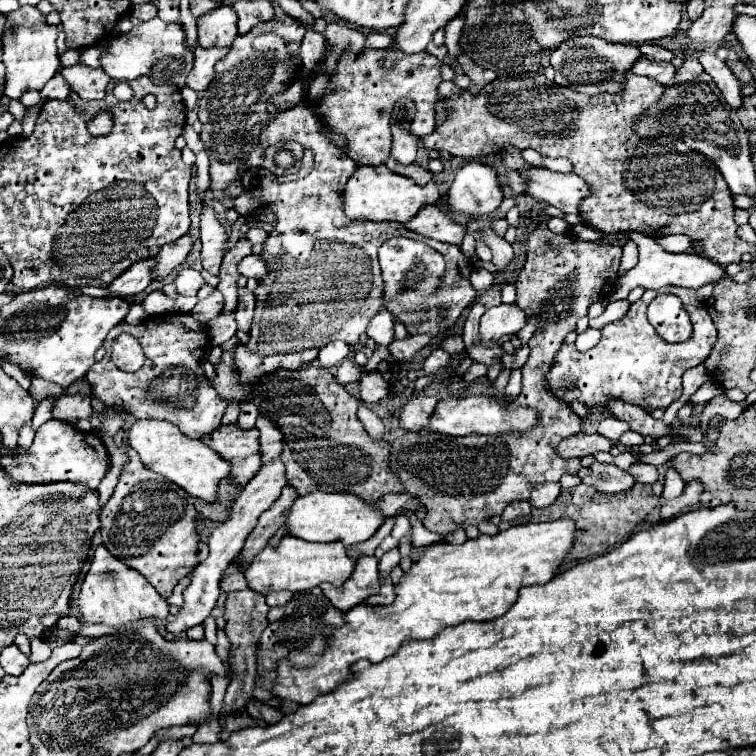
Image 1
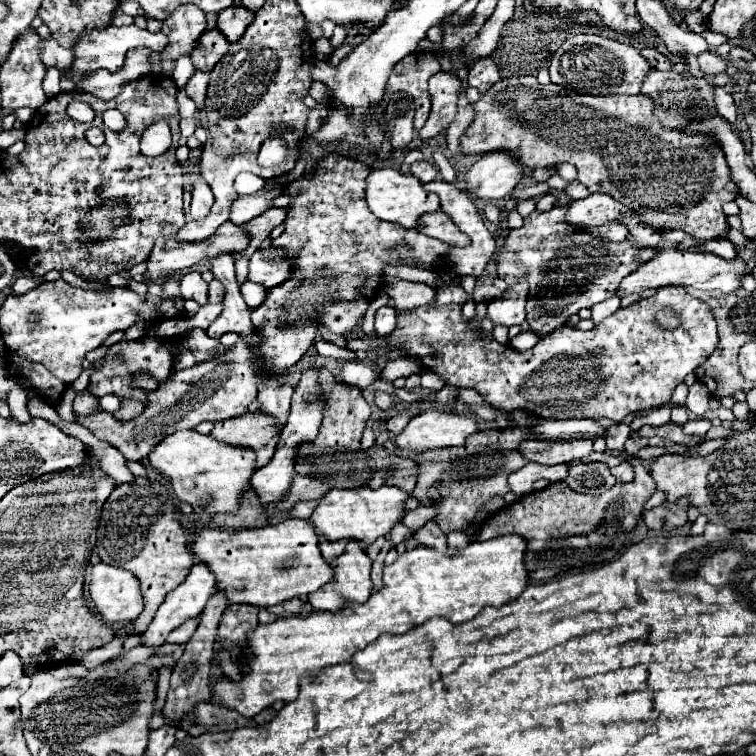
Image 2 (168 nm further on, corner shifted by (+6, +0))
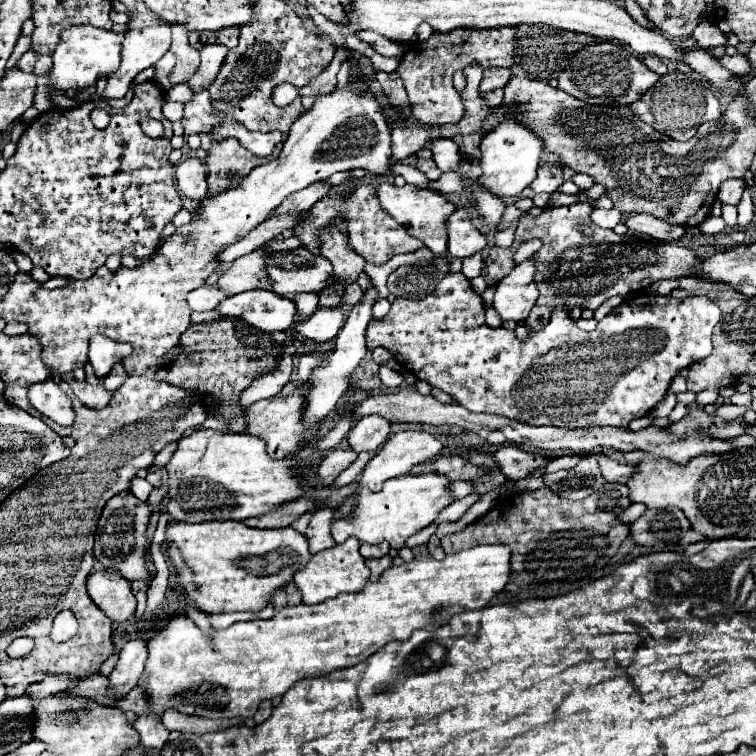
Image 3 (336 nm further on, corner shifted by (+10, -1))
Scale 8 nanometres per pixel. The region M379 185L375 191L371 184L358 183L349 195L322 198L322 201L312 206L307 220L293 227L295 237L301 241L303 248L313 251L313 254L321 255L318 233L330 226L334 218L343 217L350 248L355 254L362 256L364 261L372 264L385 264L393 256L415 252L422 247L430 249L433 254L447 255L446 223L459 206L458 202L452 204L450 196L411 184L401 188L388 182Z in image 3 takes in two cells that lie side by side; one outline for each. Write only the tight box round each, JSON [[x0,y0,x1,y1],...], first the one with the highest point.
[[377,182,459,255],[293,183,423,265]]

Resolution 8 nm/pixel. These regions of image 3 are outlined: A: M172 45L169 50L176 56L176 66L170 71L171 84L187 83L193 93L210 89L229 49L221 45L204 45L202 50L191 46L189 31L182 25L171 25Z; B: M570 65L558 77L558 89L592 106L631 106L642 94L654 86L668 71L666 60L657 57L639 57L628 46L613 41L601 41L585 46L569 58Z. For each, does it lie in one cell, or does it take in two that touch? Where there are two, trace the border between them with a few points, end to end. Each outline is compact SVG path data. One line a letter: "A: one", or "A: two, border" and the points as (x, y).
A: two, border (199, 51), (199, 64), (187, 83)
B: two, border (642, 58), (641, 61), (649, 69), (660, 75)

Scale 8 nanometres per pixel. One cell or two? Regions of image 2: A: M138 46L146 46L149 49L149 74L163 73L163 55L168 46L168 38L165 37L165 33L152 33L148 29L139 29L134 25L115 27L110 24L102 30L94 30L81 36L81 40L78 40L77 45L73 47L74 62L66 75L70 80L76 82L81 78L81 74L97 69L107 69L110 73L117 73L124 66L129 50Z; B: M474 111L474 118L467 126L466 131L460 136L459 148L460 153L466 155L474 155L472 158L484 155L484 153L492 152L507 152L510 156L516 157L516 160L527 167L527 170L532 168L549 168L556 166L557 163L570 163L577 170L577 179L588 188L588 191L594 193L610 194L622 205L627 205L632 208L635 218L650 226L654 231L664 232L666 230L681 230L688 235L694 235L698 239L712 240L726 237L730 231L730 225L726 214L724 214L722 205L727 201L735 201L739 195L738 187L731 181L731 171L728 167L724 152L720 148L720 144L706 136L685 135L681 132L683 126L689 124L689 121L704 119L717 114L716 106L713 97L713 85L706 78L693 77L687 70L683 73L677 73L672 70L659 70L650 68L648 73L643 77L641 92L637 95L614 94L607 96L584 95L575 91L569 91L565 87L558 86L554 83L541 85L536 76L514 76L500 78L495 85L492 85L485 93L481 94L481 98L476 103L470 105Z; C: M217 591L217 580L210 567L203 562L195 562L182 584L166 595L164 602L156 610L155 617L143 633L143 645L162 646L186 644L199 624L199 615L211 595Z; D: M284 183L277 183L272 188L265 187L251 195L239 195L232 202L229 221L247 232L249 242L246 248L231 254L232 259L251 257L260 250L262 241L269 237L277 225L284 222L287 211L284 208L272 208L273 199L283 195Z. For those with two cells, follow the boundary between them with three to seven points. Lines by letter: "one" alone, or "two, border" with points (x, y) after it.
A: one
B: two, border (641, 92), (653, 102), (653, 112), (663, 124), (669, 128), (680, 130)
C: two, border (198, 618), (188, 619), (177, 626), (167, 636), (165, 644)
D: two, border (271, 208), (254, 216), (238, 225)

